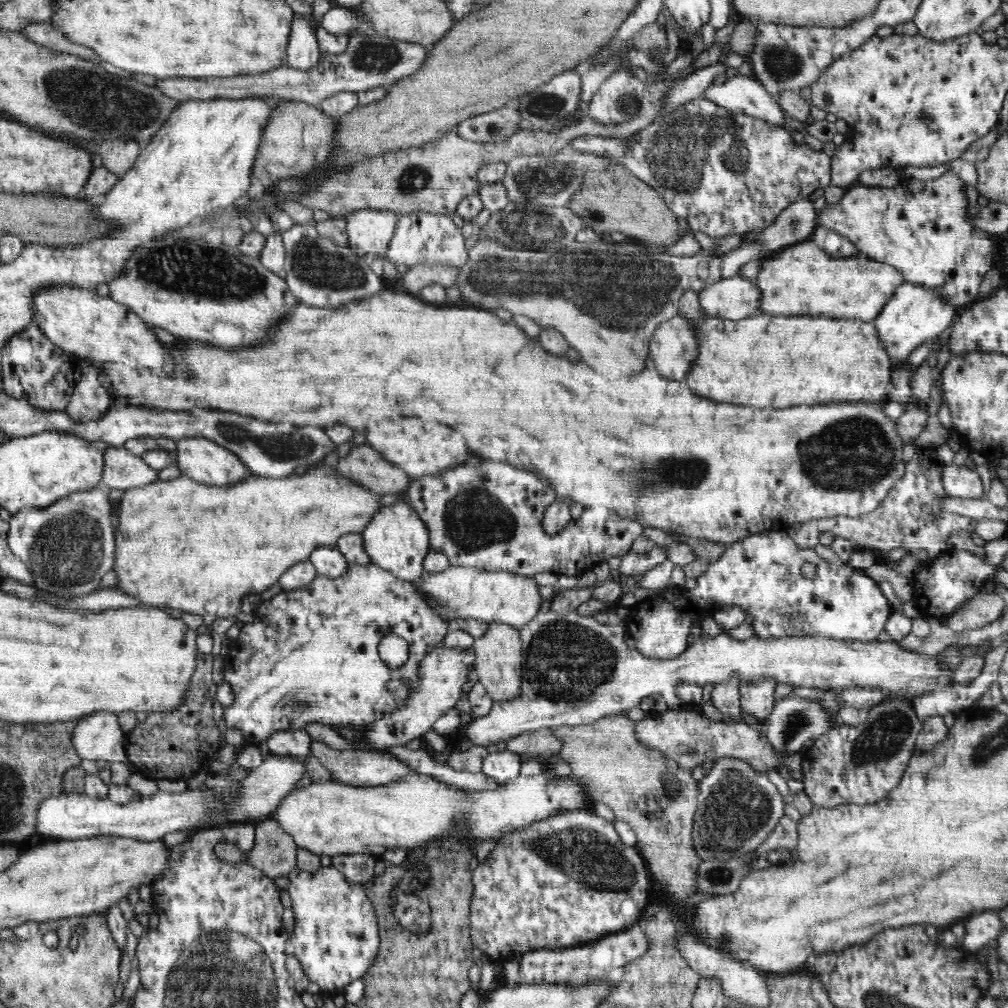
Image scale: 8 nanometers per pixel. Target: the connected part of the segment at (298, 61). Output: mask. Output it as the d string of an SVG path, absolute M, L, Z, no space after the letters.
M296 13L290 44L287 46L286 66L300 70L316 69L319 66L321 50L317 35L310 22L302 14Z

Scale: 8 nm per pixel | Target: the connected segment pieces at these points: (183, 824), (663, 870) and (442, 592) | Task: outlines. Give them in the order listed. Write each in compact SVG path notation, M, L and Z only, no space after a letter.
M187 787L182 794L156 792L148 800L130 801L126 804L93 799L84 793L64 793L44 799L37 808L33 822L36 832L48 839L76 840L100 834L139 839L140 842L154 842L170 832L195 828L194 824L206 818L210 796L206 788Z
M624 712L624 714L620 714L620 716L602 718L600 721L592 722L592 724L588 726L564 727L548 730L547 732L556 735L561 740L563 748L559 750L557 757L560 758L560 760L564 760L564 762L568 762L571 773L578 774L579 778L590 779L590 795L594 795L596 800L600 800L608 805L614 811L616 819L623 820L632 827L633 832L636 833L637 836L636 847L645 859L650 874L655 880L659 880L662 884L665 884L665 889L671 896L673 903L676 900L682 900L682 898L686 898L686 896L692 896L692 894L697 893L696 887L694 887L696 886L696 872L698 872L698 867L700 867L703 861L698 857L696 849L693 848L692 826L698 806L697 796L699 795L699 782L691 777L690 771L682 768L675 760L668 758L664 753L650 749L646 745L639 744L633 736L634 727L636 727L636 724L634 724L634 722L628 718L628 714Z
M449 565L446 570L434 573L424 572L421 578L414 582L418 595L426 601L438 617L444 621L478 620L488 624L500 622L520 630L532 621L543 604L539 585L534 579L518 577L514 573L504 571L480 571L472 567L457 567Z

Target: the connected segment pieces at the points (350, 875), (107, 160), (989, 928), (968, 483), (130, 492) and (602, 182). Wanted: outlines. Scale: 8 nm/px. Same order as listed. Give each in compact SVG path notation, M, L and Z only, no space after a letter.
M339 854L331 857L332 864L351 883L365 886L375 875L377 857L371 854Z
M116 141L98 145L96 152L102 157L102 165L106 170L122 176L132 169L142 147L141 144L134 141Z
M996 912L976 914L976 918L967 918L964 921L966 934L963 937L964 950L976 953L986 946L990 940L994 940L1002 932L1003 922Z
M955 463L944 465L943 470L942 483L948 496L967 499L987 498L982 494L984 488L976 470Z
M319 463L308 468L304 475L290 475L282 478L255 475L250 480L246 480L246 482L226 486L205 485L192 480L186 475L182 475L173 480L156 480L146 486L128 489L121 497L122 500L119 500L120 504L118 504L118 520L120 520L120 524L118 524L118 530L116 530L116 540L113 540L113 555L116 555L116 574L118 574L118 580L120 580L120 584L118 584L120 591L118 593L142 602L144 607L174 609L183 613L202 616L208 632L211 633L214 621L218 618L236 618L241 612L242 600L245 596L261 595L273 584L279 582L281 574L284 574L288 567L294 566L298 562L308 561L313 550L318 547L336 545L337 539L350 531L361 533L365 526L368 526L372 516L380 509L380 498L386 496L368 491L362 485L358 485L356 481L346 479L344 475L336 473L335 467Z
M614 166L608 172L586 170L581 189L571 198L567 207L582 218L588 228L604 238L612 232L619 232L644 244L670 247L682 236L682 229L676 222L677 216L667 206L659 191L636 180L623 166Z

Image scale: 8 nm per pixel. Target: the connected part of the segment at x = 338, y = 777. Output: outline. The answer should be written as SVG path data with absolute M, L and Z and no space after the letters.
M314 739L311 740L311 754L320 760L322 766L333 772L330 781L344 783L357 787L380 786L389 783L392 779L401 778L402 775L414 774L406 763L394 757L388 751L341 750L330 748Z

